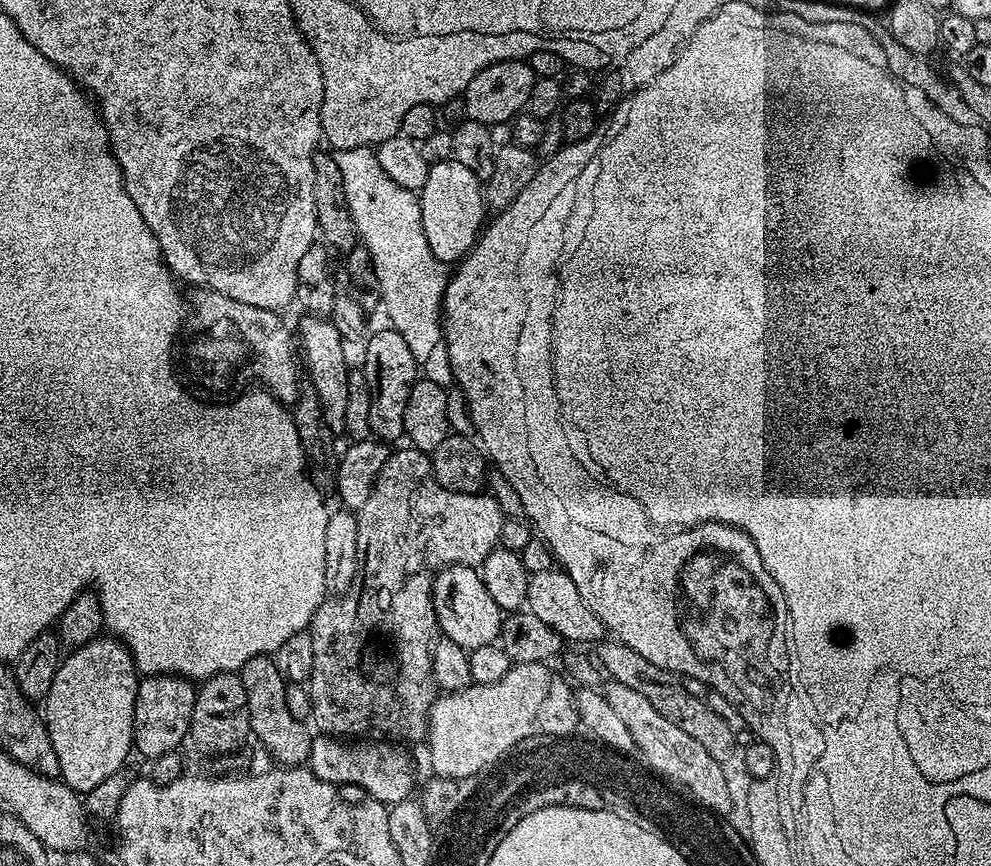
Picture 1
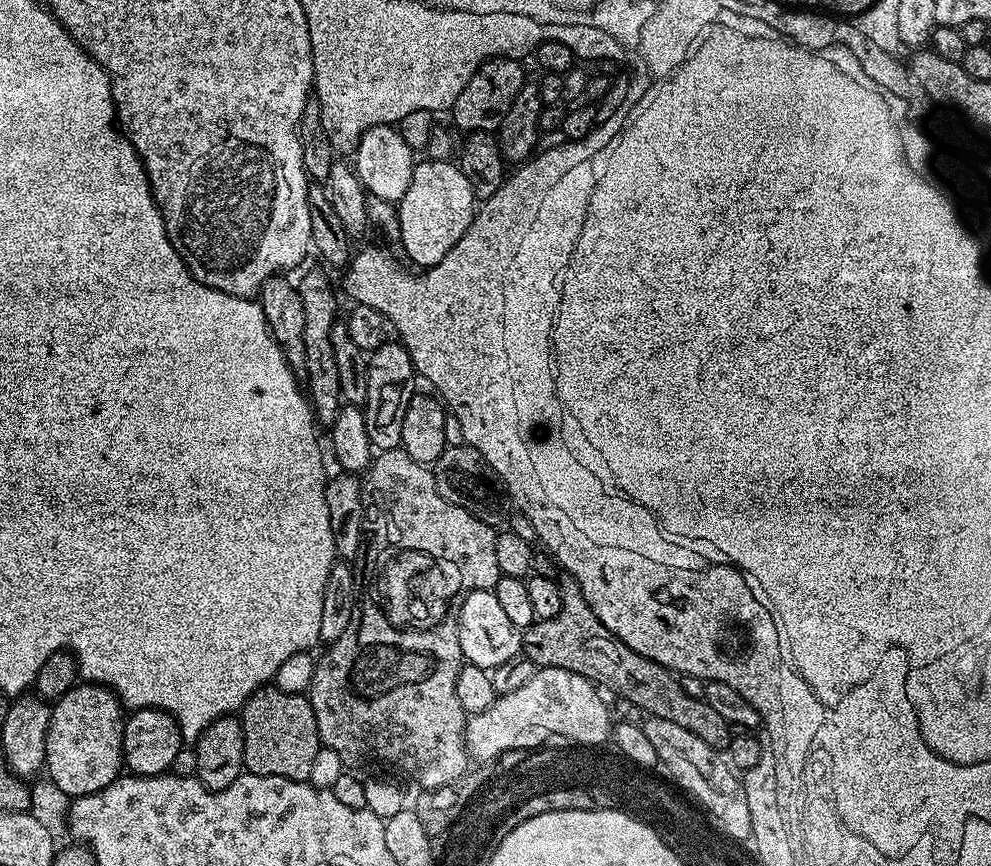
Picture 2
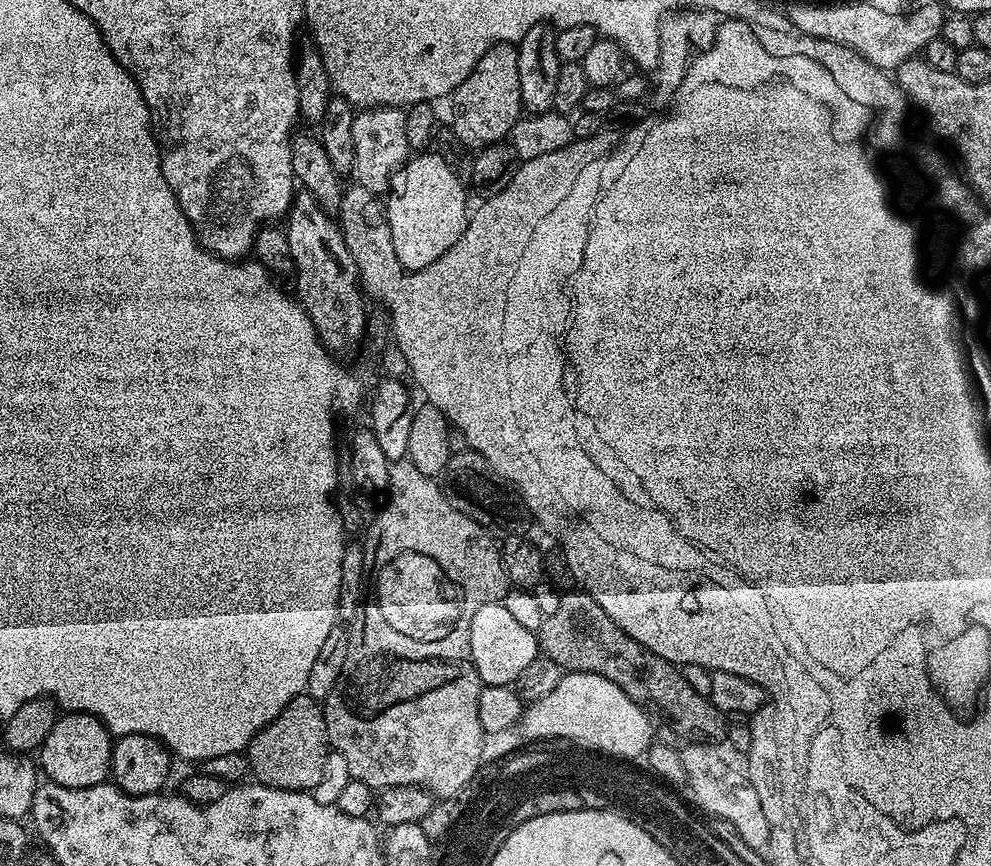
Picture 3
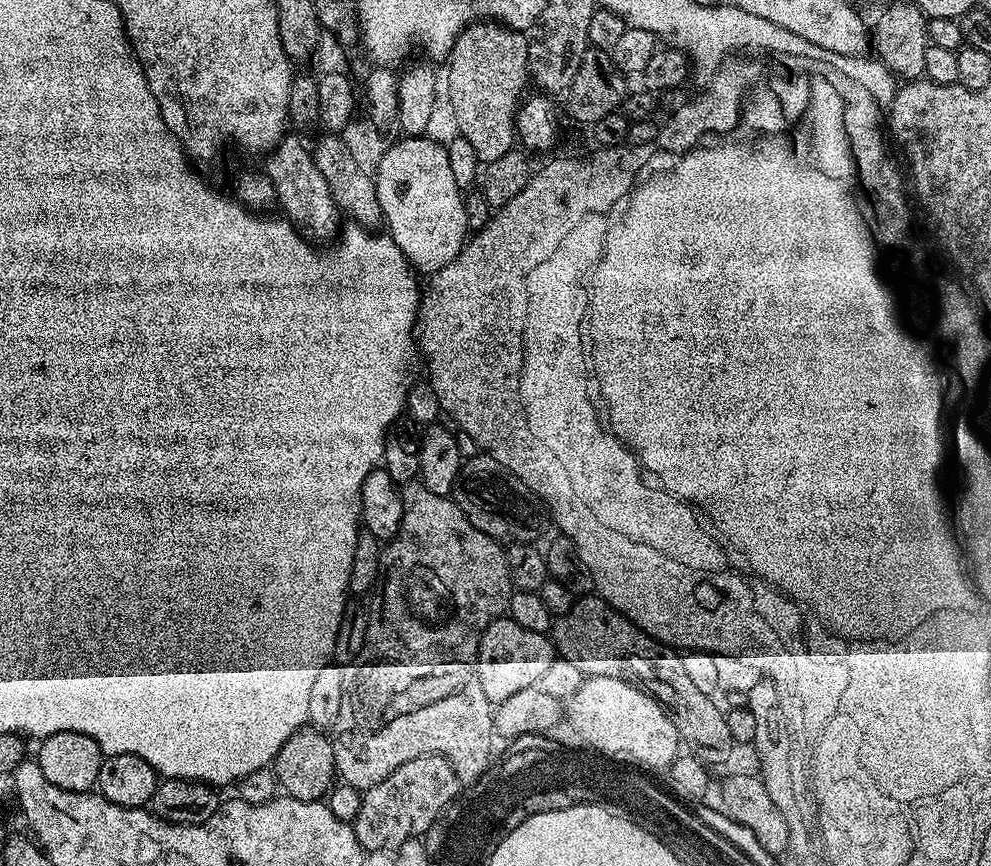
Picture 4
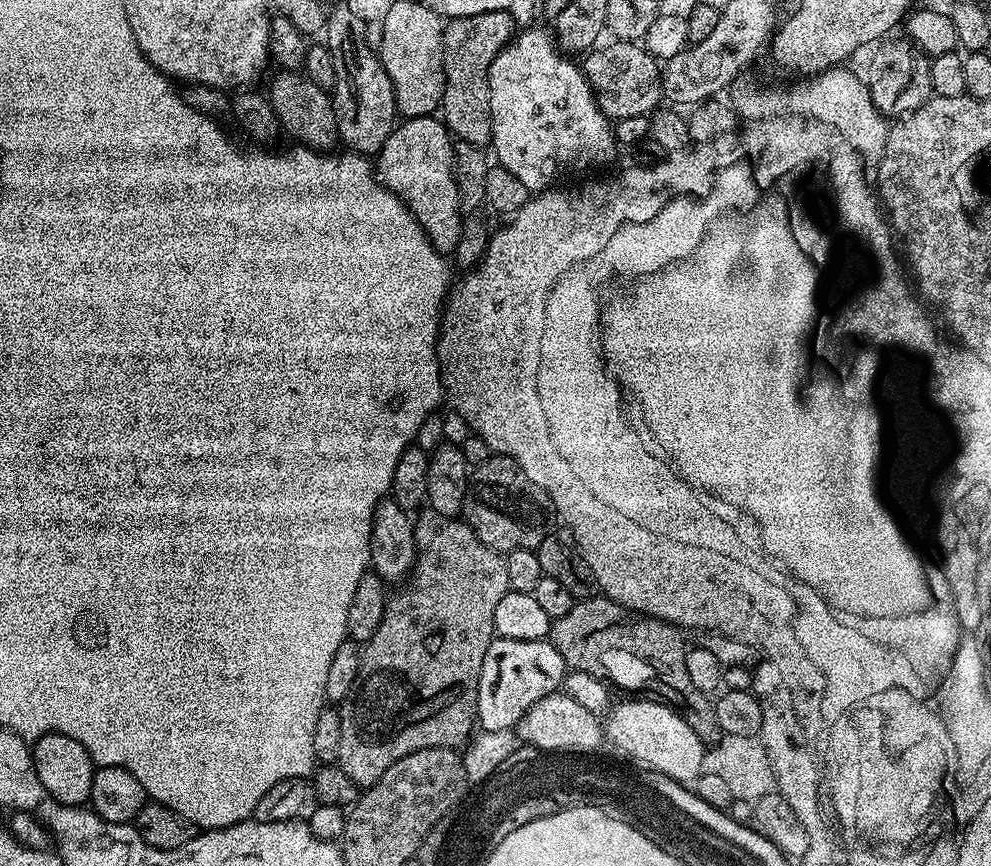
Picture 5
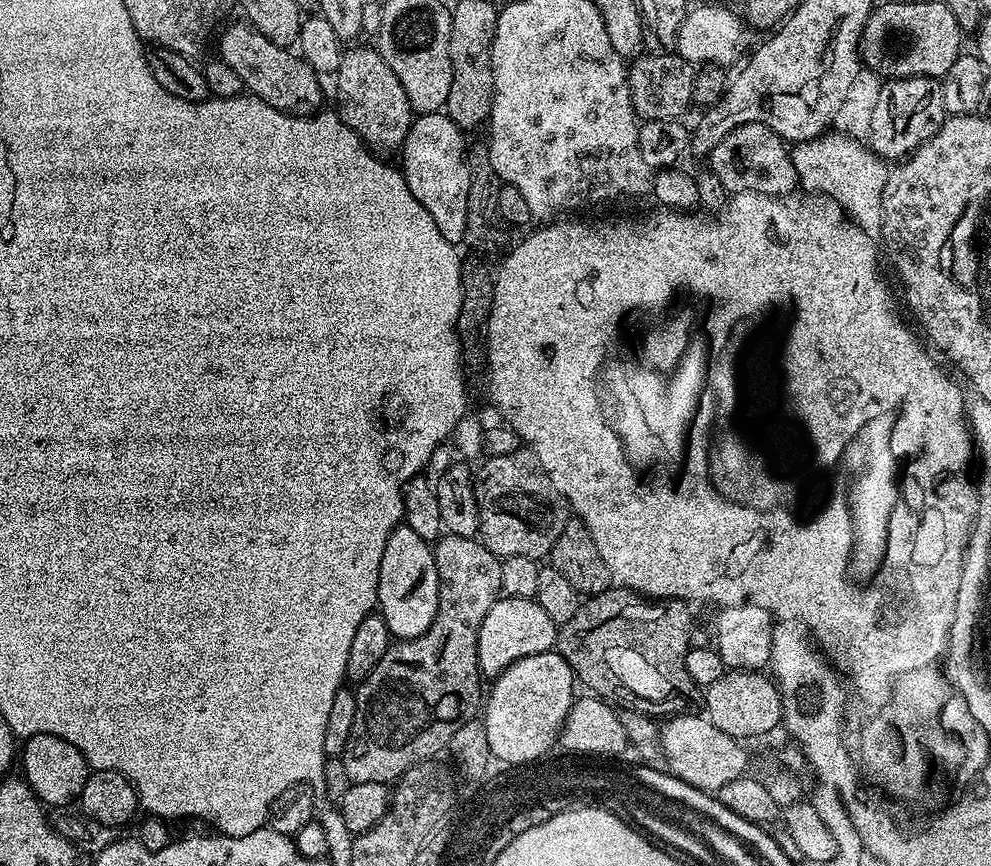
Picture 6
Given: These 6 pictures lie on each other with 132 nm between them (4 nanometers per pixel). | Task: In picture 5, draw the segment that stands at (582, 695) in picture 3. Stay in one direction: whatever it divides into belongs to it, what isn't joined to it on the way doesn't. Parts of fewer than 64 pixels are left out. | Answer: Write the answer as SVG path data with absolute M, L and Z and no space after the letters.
M628 698L632 700L624 700L621 704L613 703L606 713L604 728L612 732L612 736L616 737L618 744L623 744L629 752L635 753L635 757L646 761L646 768L652 772L661 772L670 778L681 782L695 781L696 777L705 771L704 756L706 753L706 744L701 740L699 731L691 728L684 719L680 717L680 713L675 708L661 702L656 698Z

